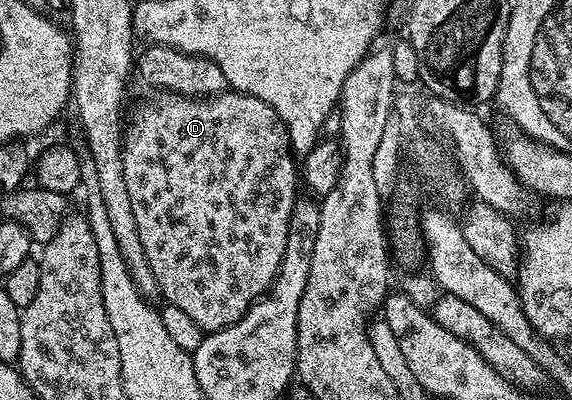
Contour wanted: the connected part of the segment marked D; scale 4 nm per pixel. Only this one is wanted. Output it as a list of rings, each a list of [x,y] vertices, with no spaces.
[[[227,90],[220,92],[216,96],[204,96],[201,98],[195,98],[193,96],[179,96],[175,95],[174,100],[170,104],[170,112],[166,108],[157,108],[154,104],[146,104],[138,113],[134,116],[134,121],[129,121],[128,127],[124,132],[124,143],[122,146],[122,161],[124,162],[124,183],[128,186],[128,198],[132,198],[132,214],[136,214],[136,230],[140,230],[140,242],[144,246],[144,254],[148,258],[148,266],[152,266],[152,274],[156,278],[158,283],[158,291],[161,299],[166,299],[168,303],[174,308],[179,308],[192,323],[198,328],[203,328],[203,333],[209,334],[211,332],[219,332],[222,328],[227,328],[235,324],[238,319],[245,312],[253,306],[255,300],[260,299],[261,296],[265,296],[269,292],[271,286],[274,284],[276,274],[280,270],[280,262],[284,258],[284,246],[288,246],[288,226],[290,225],[290,219],[292,218],[292,206],[294,201],[299,199],[300,192],[298,192],[298,184],[300,188],[300,172],[296,167],[296,157],[293,148],[290,147],[290,139],[288,138],[288,130],[284,126],[284,122],[276,114],[276,110],[272,110],[272,106],[268,106],[268,102],[260,102],[260,98],[255,96],[249,96],[243,92],[235,92],[233,90]]]

